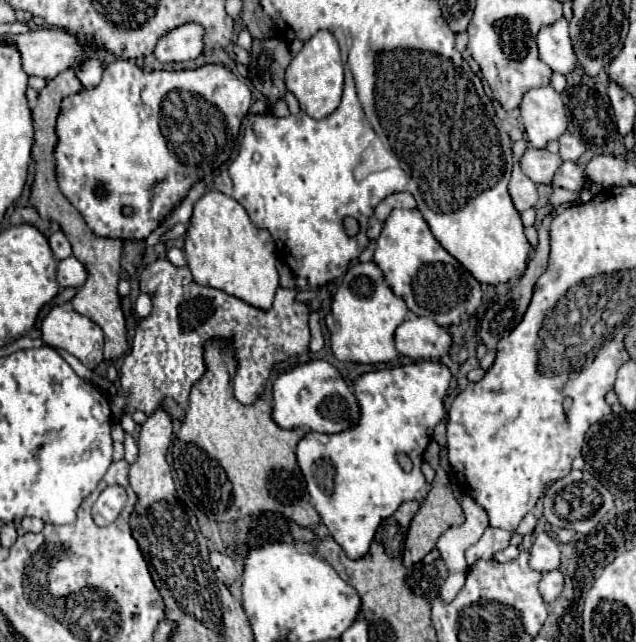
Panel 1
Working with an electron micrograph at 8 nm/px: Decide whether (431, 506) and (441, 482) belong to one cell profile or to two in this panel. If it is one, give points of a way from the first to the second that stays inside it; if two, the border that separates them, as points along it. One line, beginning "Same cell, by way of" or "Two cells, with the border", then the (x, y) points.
Same cell, by way of (439, 494)

